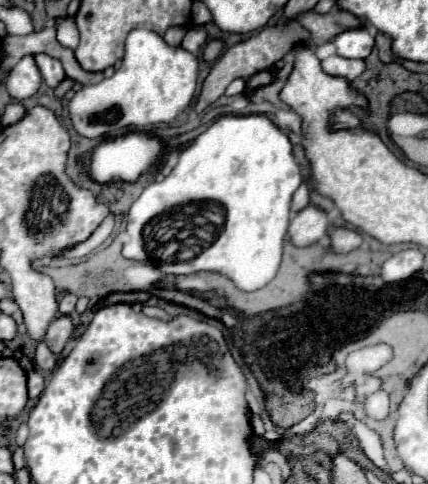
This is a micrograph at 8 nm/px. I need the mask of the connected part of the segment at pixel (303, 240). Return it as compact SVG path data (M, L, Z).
M309 203L305 209L301 209L299 213L293 215L291 223L289 223L289 241L295 247L307 247L315 241L319 241L321 237L327 235L327 215L321 207Z

